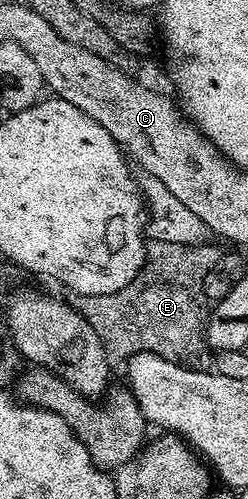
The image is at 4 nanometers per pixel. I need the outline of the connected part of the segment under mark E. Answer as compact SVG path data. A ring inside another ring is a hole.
M142 232L142 262L130 277L130 282L102 294L86 294L78 286L64 284L62 278L52 283L59 297L70 297L73 305L87 320L104 344L104 360L112 370L125 367L126 360L139 352L158 354L170 361L179 361L190 369L199 369L200 350L205 349L206 325L209 314L204 310L198 294L198 284L190 280L194 266L198 272L208 270L212 264L223 263L224 256L216 246L192 245L183 248L180 244L152 240ZM67 294L67 295L66 295Z

